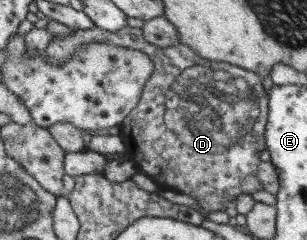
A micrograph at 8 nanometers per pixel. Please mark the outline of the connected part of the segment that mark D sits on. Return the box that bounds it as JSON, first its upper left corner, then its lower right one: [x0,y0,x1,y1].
[43,26,268,217]

